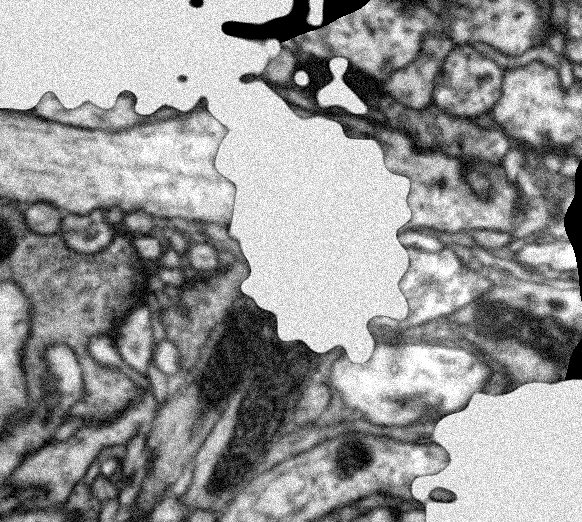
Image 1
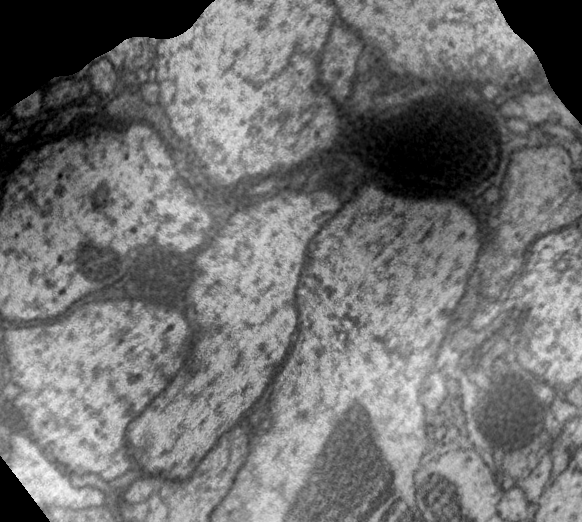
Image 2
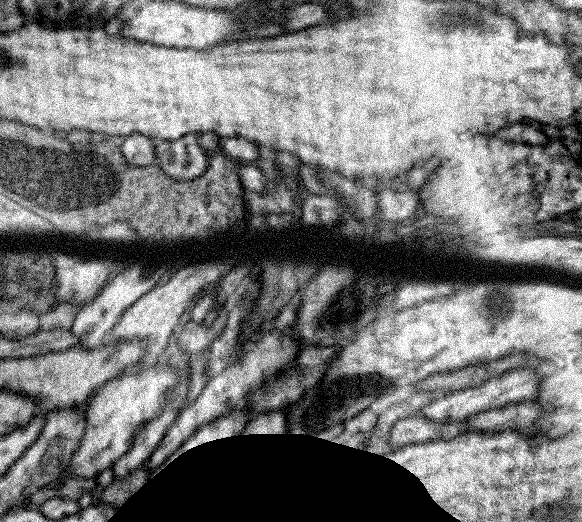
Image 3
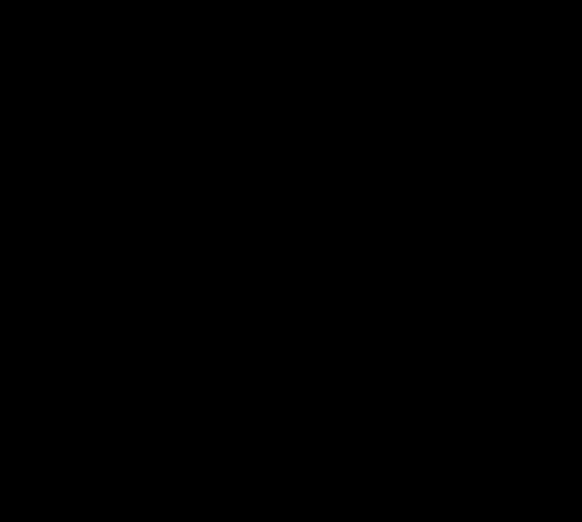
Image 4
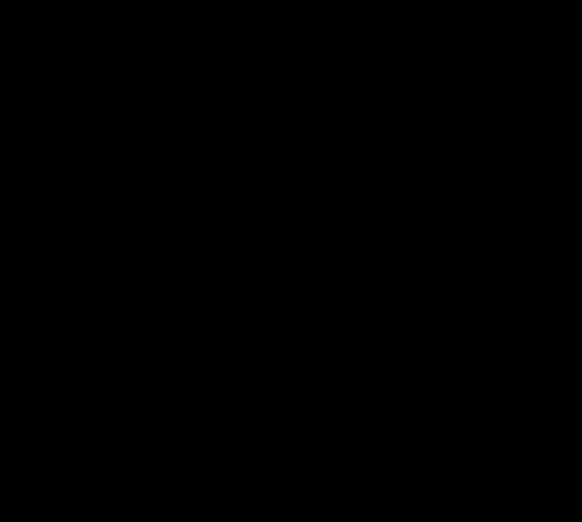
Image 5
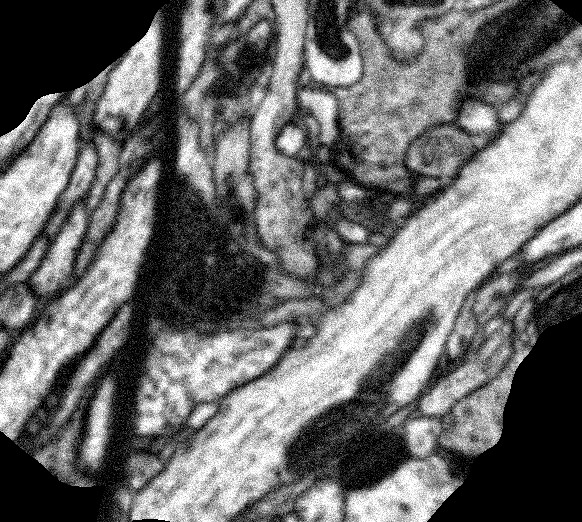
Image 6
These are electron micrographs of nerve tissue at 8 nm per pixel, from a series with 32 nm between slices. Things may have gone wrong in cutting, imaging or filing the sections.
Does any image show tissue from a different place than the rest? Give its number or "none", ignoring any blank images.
2

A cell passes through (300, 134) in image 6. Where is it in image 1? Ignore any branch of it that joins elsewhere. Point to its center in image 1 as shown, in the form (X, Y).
(167, 358)

